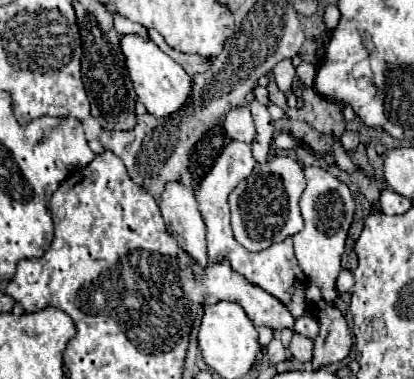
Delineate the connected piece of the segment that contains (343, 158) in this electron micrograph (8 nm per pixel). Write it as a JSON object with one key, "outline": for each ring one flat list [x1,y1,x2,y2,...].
{"outline":[[335,137,335,147,333,147,333,153,335,153,335,161,337,161,337,165,343,169,343,171,355,171,355,165,353,165,353,161,349,159,349,155,347,155,347,151,343,149,343,145,341,145,341,141]]}

